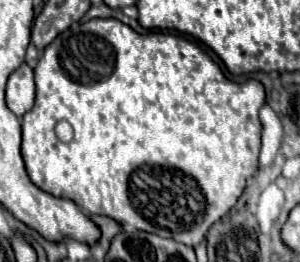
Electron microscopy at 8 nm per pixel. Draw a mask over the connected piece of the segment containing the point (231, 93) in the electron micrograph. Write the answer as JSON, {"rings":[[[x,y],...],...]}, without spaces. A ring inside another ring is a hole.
{"rings":[[[95,18],[83,24],[73,24],[69,30],[61,32],[55,42],[51,42],[43,56],[39,58],[39,64],[35,68],[35,84],[37,84],[37,98],[35,106],[23,116],[23,144],[21,154],[27,166],[27,174],[33,180],[35,186],[41,190],[73,200],[77,206],[87,210],[89,214],[109,216],[121,224],[129,224],[137,230],[151,232],[163,238],[173,238],[187,246],[197,246],[209,232],[209,228],[221,220],[229,210],[235,206],[239,196],[245,190],[247,178],[251,178],[259,168],[259,150],[261,150],[261,122],[259,122],[259,110],[265,104],[265,88],[259,80],[247,80],[243,84],[237,84],[221,72],[221,68],[211,60],[207,52],[203,52],[197,44],[173,36],[173,34],[137,34],[127,24],[115,20],[115,18]],[[59,120],[67,120],[75,136],[71,142],[63,144],[55,136],[55,124]]]}

